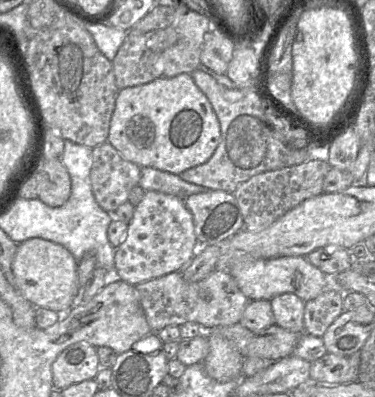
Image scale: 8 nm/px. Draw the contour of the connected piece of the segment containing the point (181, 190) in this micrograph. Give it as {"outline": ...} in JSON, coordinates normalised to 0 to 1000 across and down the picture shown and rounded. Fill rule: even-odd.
{"outline":[[[373,421],[371,469],[387,481],[416,481],[493,501],[512,489],[541,486],[555,476],[493,458],[475,441],[403,421]]]}

